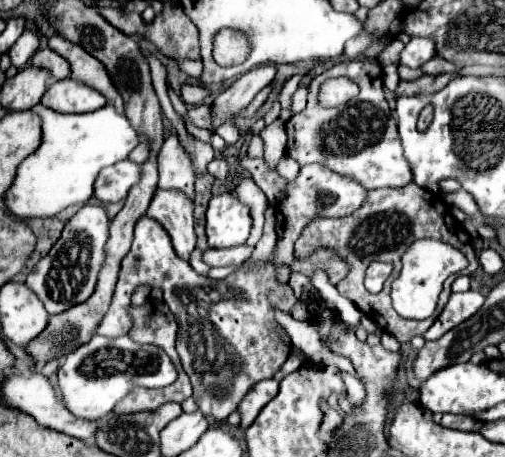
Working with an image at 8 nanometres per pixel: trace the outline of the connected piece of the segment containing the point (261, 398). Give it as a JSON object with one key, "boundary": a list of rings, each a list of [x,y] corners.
{"boundary":[[[265,379],[257,383],[257,387],[251,387],[249,395],[245,395],[241,405],[237,407],[241,415],[241,425],[239,425],[241,431],[245,431],[255,421],[259,411],[277,395],[277,391],[279,391],[279,381],[275,379]]]}

